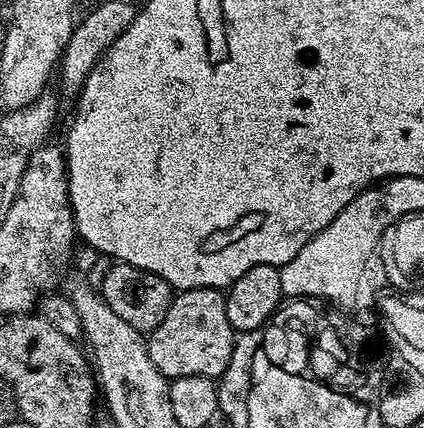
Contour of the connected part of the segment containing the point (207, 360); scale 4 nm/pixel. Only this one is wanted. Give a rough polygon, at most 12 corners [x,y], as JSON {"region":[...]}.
{"region":[[185,288],[147,333],[169,381],[219,378],[238,333],[218,288]]}

